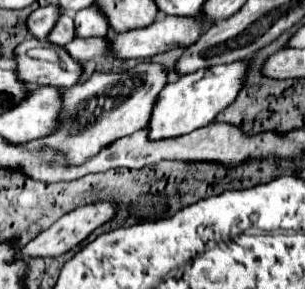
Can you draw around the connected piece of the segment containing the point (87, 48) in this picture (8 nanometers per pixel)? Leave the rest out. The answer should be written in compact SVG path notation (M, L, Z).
M96 37L96 39L74 39L64 49L68 51L68 55L72 55L72 59L86 61L86 59L96 59L96 57L104 55L108 51L108 43L104 41L104 37Z

